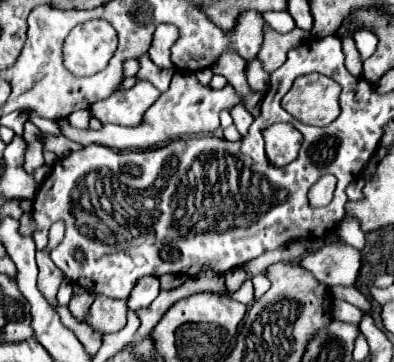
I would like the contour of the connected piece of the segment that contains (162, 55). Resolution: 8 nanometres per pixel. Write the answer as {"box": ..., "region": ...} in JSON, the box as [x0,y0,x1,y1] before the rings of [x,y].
{"box":[149,33,175,69],"region":[[[161,33],[153,35],[151,47],[149,47],[149,57],[153,59],[153,63],[161,69],[169,69],[173,67],[171,59],[169,59],[169,49],[175,43],[175,37],[161,37]]]}

